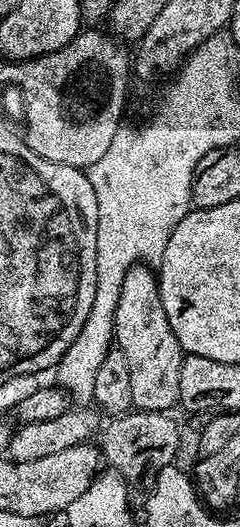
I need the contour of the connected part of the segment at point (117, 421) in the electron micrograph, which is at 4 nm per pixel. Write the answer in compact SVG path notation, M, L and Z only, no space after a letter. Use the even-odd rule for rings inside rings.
M131 410L123 416L115 416L110 425L100 432L100 456L103 461L111 464L113 471L125 481L131 482L140 476L146 476L150 471L154 474L169 467L178 452L178 443L182 436L178 433L178 424L166 412L148 412ZM106 428L106 429L105 429Z

